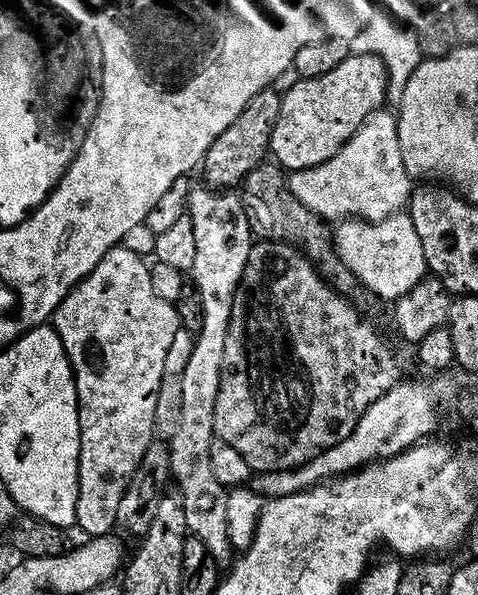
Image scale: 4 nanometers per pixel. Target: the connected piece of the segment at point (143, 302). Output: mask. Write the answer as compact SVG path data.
M121 246L108 250L108 254L104 254L104 258L100 258L100 262L96 262L94 269L63 298L52 317L52 326L56 330L56 334L60 334L60 342L70 359L70 369L74 372L74 385L76 386L76 394L78 395L80 454L78 455L76 524L79 529L82 527L86 531L85 535L87 537L105 536L117 525L116 510L120 506L120 498L124 498L126 484L132 478L136 466L140 466L140 458L144 458L144 450L148 450L148 446L156 436L154 415L156 414L157 394L160 390L162 375L164 374L164 364L168 348L172 346L172 338L176 338L176 330L180 325L177 310L175 310L173 303L156 294L156 291L152 288L150 267L151 265L143 257L132 254L132 250Z

